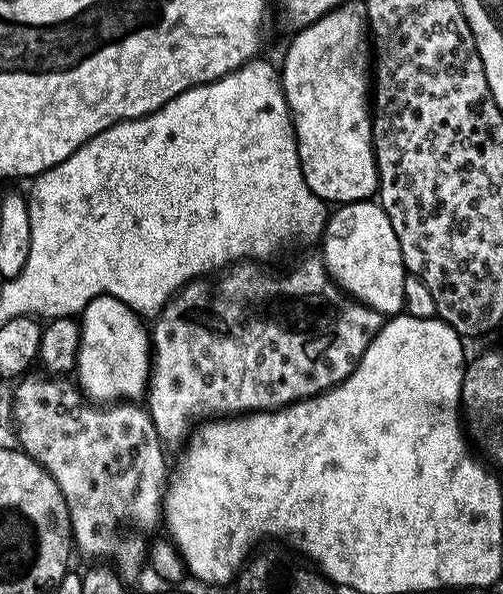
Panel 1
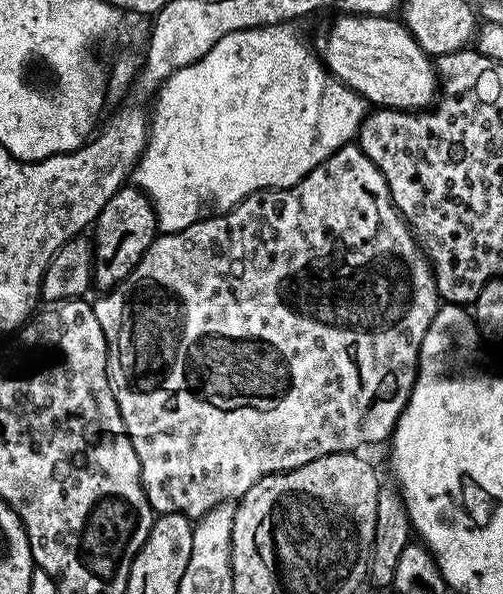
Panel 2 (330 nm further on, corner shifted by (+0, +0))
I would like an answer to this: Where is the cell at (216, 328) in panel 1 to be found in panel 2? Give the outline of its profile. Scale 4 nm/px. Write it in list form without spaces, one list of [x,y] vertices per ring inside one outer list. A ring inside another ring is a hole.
[[[356,142],[330,154],[294,186],[255,192],[229,212],[196,220],[181,232],[157,235],[132,273],[92,304],[98,326],[106,334],[112,392],[138,454],[140,480],[153,513],[177,512],[195,522],[220,504],[239,501],[264,476],[306,466],[306,462],[326,454],[356,452],[363,444],[387,441],[412,393],[422,338],[426,338],[426,330],[430,330],[441,303],[432,265],[394,206],[386,178]]]

